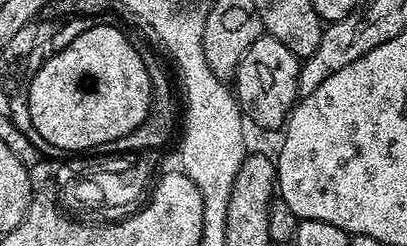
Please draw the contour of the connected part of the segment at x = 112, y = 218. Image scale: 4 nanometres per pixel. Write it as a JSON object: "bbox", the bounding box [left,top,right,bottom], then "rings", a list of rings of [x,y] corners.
{"bbox":[30,148,176,229],"rings":[[[159,148],[129,155],[94,155],[91,161],[74,161],[70,166],[61,165],[58,159],[40,160],[30,169],[30,201],[46,197],[54,217],[66,221],[66,225],[78,225],[78,229],[118,229],[118,225],[130,225],[134,217],[142,217],[154,205],[162,181],[176,171],[175,154],[166,152]]]}

